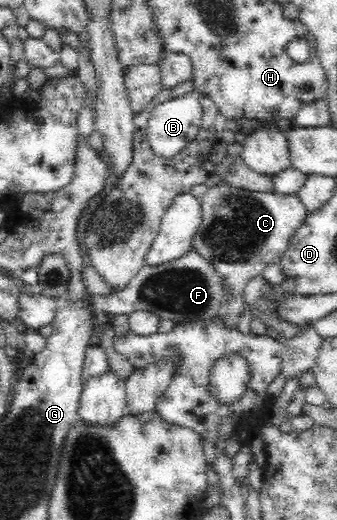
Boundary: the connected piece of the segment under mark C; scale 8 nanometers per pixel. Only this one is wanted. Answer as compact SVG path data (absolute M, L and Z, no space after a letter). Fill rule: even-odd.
M218 182L199 200L202 223L194 234L192 246L224 274L233 302L222 313L226 326L237 327L238 318L243 315L243 291L247 282L261 275L267 264L279 263L291 234L303 224L308 212L297 195L263 193Z

